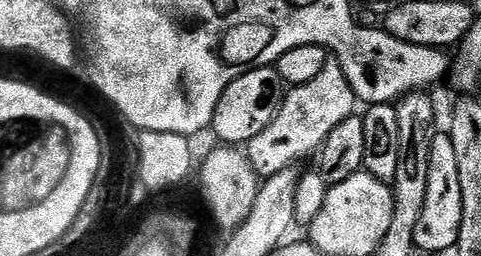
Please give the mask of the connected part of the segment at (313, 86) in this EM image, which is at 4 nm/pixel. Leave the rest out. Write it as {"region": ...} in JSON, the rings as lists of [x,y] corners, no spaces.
{"region":[[[331,54],[327,55],[323,71],[307,84],[291,87],[285,93],[281,108],[277,110],[272,124],[246,144],[246,155],[253,166],[253,170],[257,172],[261,179],[265,180],[274,174],[278,174],[280,170],[284,170],[288,166],[294,166],[297,163],[296,160],[300,160],[310,153],[310,155],[313,155],[321,147],[323,140],[332,132],[332,128],[342,123],[345,119],[353,117],[354,108],[357,108],[357,106],[357,94],[348,84],[347,77],[344,76],[344,70],[340,68],[338,58]]]}

